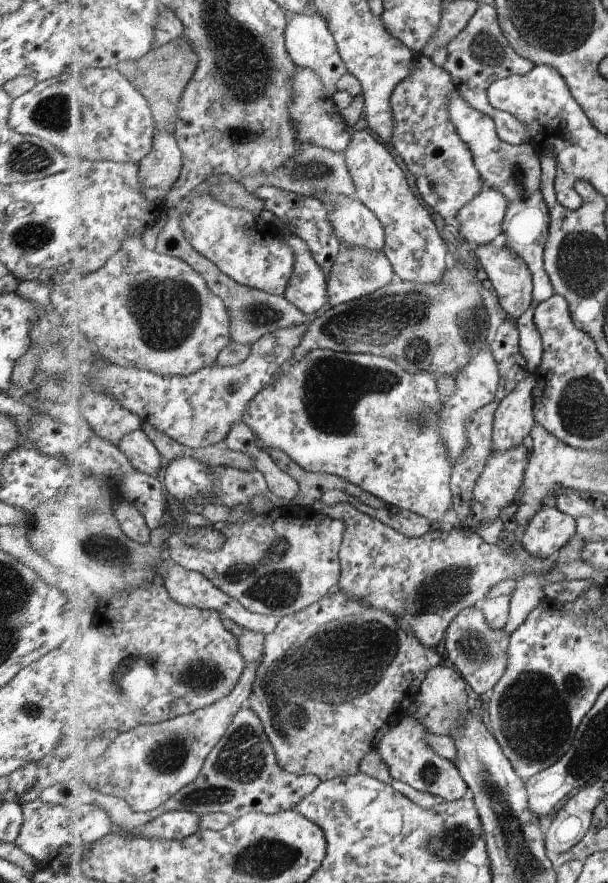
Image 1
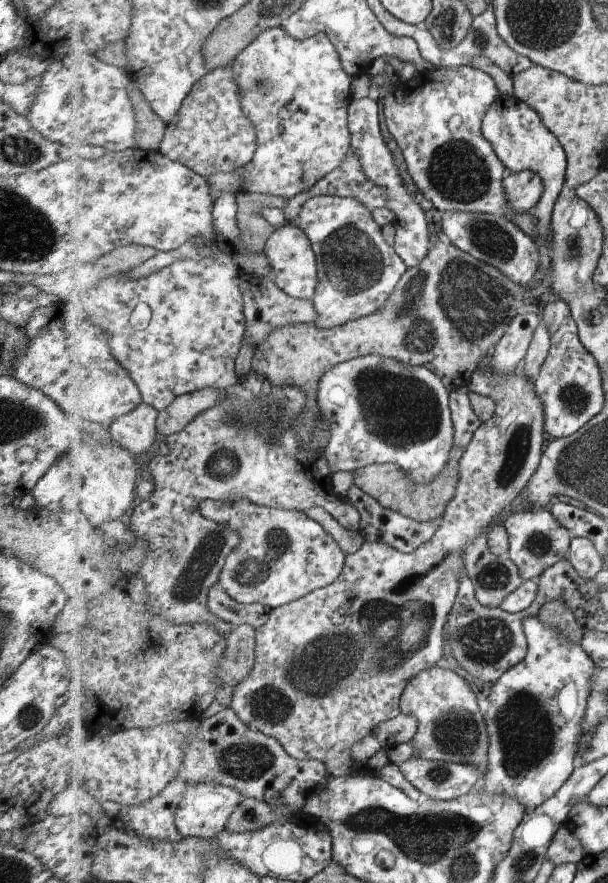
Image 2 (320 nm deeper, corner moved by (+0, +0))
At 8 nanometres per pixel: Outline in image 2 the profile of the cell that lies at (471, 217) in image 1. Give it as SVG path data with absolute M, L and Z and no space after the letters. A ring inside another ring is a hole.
M532 170L508 172L504 187L508 203L516 215L533 210L542 200L545 190L542 176Z

